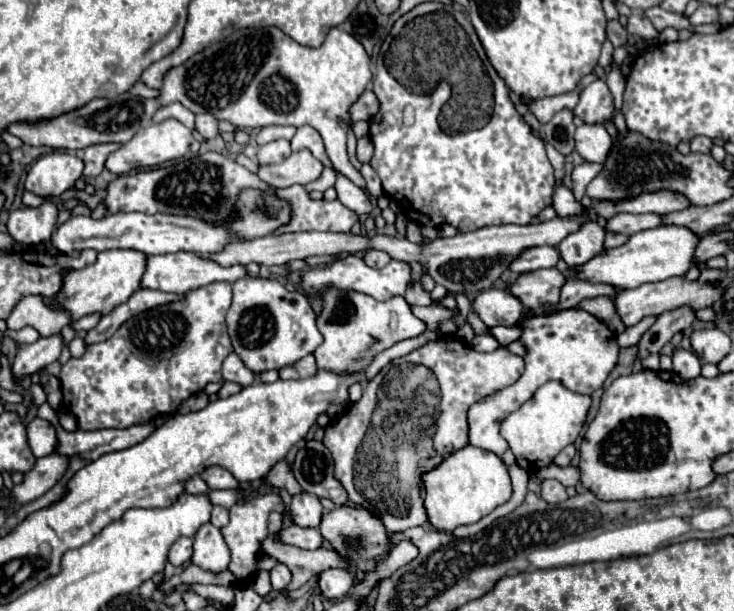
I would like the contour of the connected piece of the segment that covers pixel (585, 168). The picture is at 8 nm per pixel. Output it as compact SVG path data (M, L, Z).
M582 163L572 171L572 181L574 181L574 197L576 201L580 201L584 197L584 189L586 185L592 181L592 177L596 177L600 173L600 169L604 169L600 163Z

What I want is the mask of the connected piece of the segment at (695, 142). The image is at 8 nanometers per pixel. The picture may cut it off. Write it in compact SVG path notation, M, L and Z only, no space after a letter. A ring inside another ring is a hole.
M694 137L692 141L690 141L690 149L694 151L694 153L710 153L710 149L712 149L712 145L714 145L714 141L710 139L710 137Z

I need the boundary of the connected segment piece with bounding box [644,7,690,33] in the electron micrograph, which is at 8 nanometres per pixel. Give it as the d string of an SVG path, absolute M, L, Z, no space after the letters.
M652 7L644 13L652 25L656 27L658 33L662 33L666 27L674 27L674 29L688 29L690 27L690 21L686 15L680 15L680 13L672 13L672 11L664 11L662 7Z

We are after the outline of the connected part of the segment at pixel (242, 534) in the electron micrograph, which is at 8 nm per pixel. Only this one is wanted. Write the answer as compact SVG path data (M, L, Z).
M278 493L256 495L246 501L236 503L230 509L230 523L226 527L222 527L222 535L226 539L226 545L230 547L230 553L232 553L232 561L230 561L228 569L238 577L236 585L248 585L248 579L252 579L252 575L254 575L254 567L258 561L258 549L260 549L260 543L264 541L264 537L268 535L268 513L272 509L276 509L280 513L284 511Z

